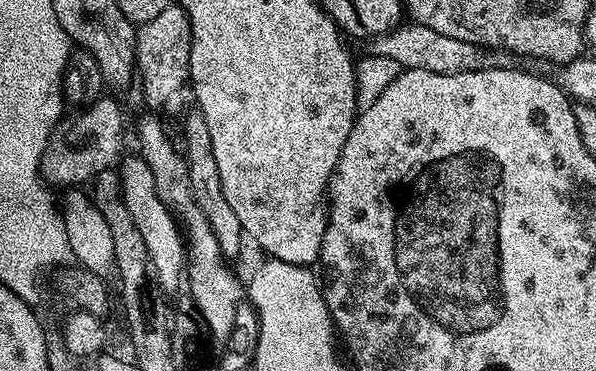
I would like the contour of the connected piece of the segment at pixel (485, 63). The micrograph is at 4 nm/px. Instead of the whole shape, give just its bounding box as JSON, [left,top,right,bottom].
[372,24,510,74]

